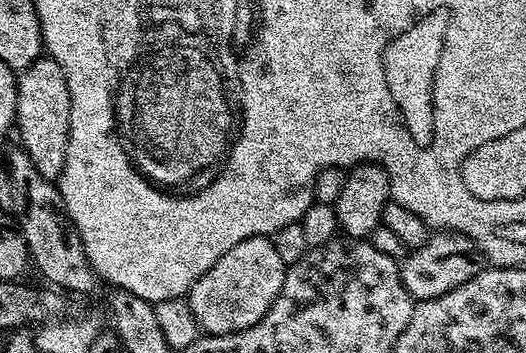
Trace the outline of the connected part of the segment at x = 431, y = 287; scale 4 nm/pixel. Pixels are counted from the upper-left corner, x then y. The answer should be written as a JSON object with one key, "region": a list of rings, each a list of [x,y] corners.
{"region":[[[439,230],[428,235],[425,246],[408,251],[402,261],[399,273],[407,293],[416,301],[437,298],[441,294],[449,294],[449,290],[457,290],[469,278],[473,278],[485,267],[485,257],[479,247],[460,232]]]}

